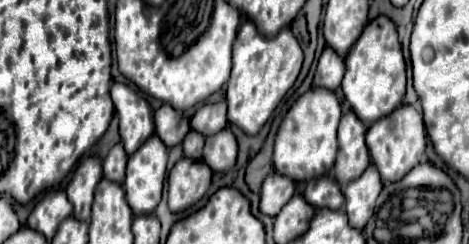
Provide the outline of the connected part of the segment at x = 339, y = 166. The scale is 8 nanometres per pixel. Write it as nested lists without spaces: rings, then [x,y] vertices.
[[[346,112],[338,126],[338,156],[334,164],[334,178],[340,186],[358,178],[370,164],[370,154],[364,142],[366,124],[354,116],[354,112]]]

